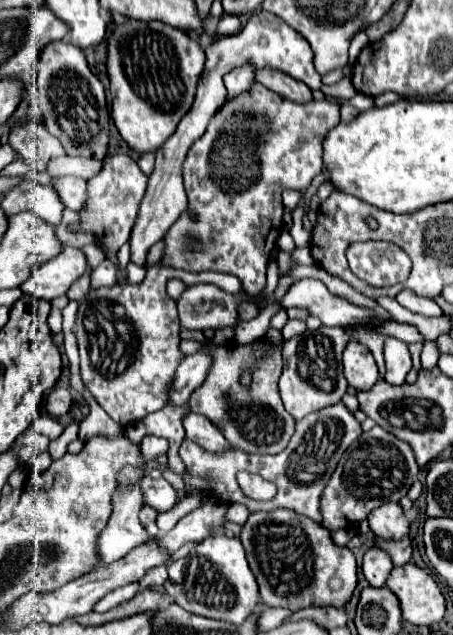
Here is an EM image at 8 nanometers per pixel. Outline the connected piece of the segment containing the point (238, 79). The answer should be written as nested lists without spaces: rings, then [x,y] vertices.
[[[244,66],[244,68],[232,70],[230,74],[226,74],[226,78],[224,78],[226,100],[224,102],[230,102],[232,98],[248,92],[252,82],[254,82],[254,68],[252,66]]]

